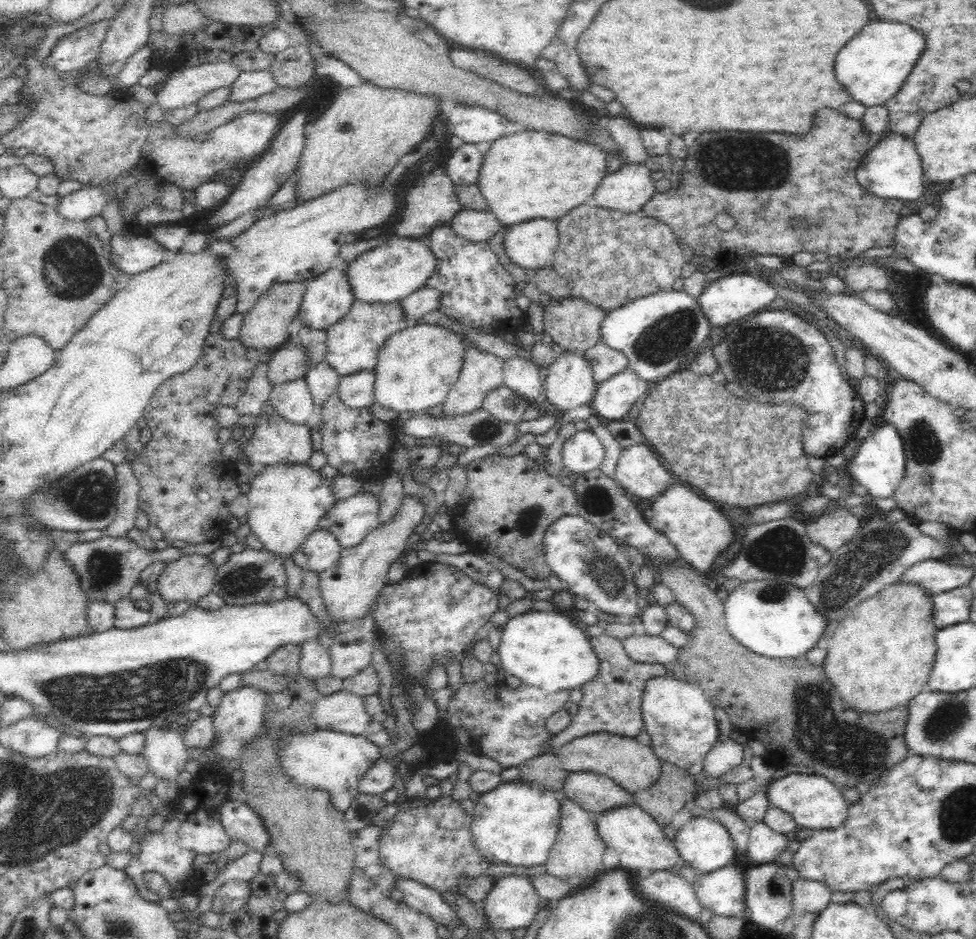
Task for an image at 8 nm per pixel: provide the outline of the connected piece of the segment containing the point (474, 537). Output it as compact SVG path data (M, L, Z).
M496 452L486 457L472 460L469 464L467 464L465 473L467 476L467 485L464 489L462 500L450 514L453 520L453 531L455 531L456 535L469 544L471 552L490 551L498 558L501 558L504 562L510 563L519 572L524 573L525 576L528 576L529 578L544 579L551 576L553 573L551 572L548 563L545 561L545 556L543 555L543 538L548 530L548 527L553 522L556 522L556 520L558 520L561 516L577 514L577 498L573 486L566 486L560 483L558 479L548 475L548 473L544 471L544 468L542 468L542 465L536 463L534 459L530 459L524 452L515 455L502 455L501 453Z

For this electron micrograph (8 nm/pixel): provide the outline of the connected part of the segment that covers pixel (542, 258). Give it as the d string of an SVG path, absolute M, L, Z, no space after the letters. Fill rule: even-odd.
M532 219L510 225L504 236L504 252L512 263L526 269L554 266L559 233L555 220Z

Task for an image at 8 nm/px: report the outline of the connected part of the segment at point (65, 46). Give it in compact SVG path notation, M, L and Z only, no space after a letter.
M115 15L60 37L56 48L50 53L48 64L56 62L56 70L60 73L72 74L84 70L88 63L96 60L114 17Z

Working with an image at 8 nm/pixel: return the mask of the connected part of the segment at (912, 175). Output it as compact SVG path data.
M886 131L885 138L868 151L855 175L864 190L883 199L898 199L903 202L918 200L922 196L925 180L913 139Z

